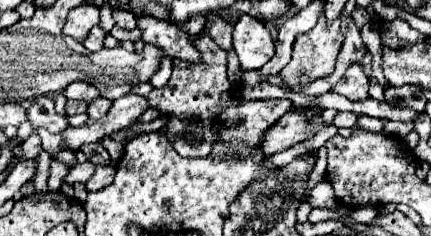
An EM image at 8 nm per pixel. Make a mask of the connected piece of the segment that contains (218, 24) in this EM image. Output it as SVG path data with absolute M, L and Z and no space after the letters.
M211 18L207 24L205 24L205 30L207 34L223 48L223 50L229 50L233 44L231 44L231 30L233 26L229 26L229 22L223 22L221 18Z

